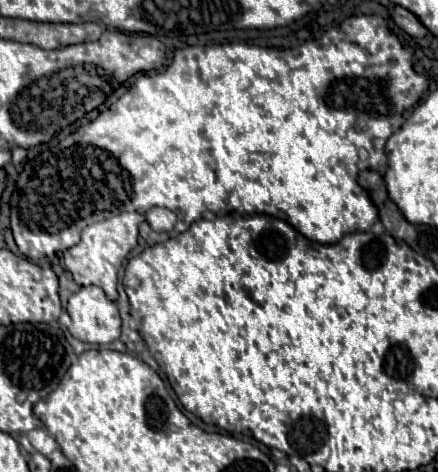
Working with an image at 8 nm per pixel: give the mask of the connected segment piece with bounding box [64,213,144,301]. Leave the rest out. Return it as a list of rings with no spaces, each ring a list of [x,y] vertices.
[[[120,213],[110,219],[98,221],[88,225],[82,231],[82,241],[68,251],[64,251],[64,265],[72,273],[74,281],[81,286],[98,285],[104,289],[106,297],[110,301],[118,299],[116,281],[118,281],[118,269],[124,261],[124,257],[136,247],[138,241],[138,225],[144,221],[140,213]]]

